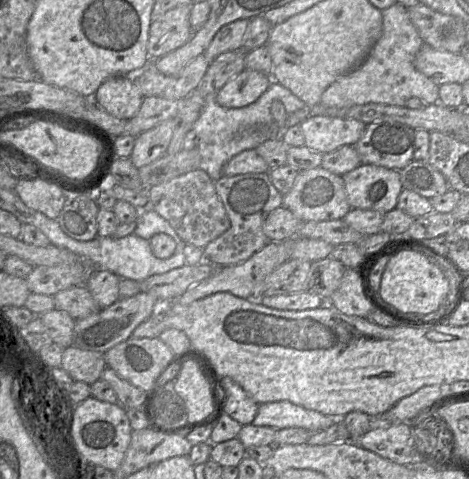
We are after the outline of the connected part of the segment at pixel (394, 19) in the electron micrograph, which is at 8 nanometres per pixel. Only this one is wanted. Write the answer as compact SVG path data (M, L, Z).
M397 2L389 8L382 10L382 20L382 35L371 49L365 61L358 68L329 85L321 95L321 105L331 108L347 108L354 105L377 103L405 107L406 101L411 97L417 97L425 104L435 104L439 101L439 86L420 73L414 66L414 59L424 45L424 41L411 22L407 8Z

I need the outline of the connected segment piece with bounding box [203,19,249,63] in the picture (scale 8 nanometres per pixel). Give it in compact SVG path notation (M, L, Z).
M240 19L221 27L203 53L205 58L211 63L224 52L242 50L248 24L249 19Z

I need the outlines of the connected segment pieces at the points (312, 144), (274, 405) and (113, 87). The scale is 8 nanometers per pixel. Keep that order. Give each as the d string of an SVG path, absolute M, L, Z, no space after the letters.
M309 116L300 124L305 146L321 155L343 146L354 146L363 135L366 124L355 119Z
M275 401L260 404L252 424L268 426L278 430L303 428L311 432L319 432L343 421L344 416L324 415L289 401Z
M114 76L104 81L95 93L95 103L112 116L130 120L139 111L143 95L128 76Z

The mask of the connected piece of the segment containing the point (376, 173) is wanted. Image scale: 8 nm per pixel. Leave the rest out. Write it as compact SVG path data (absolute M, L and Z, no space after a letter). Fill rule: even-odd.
M371 164L359 165L342 179L352 209L387 213L396 208L403 190L399 171Z

